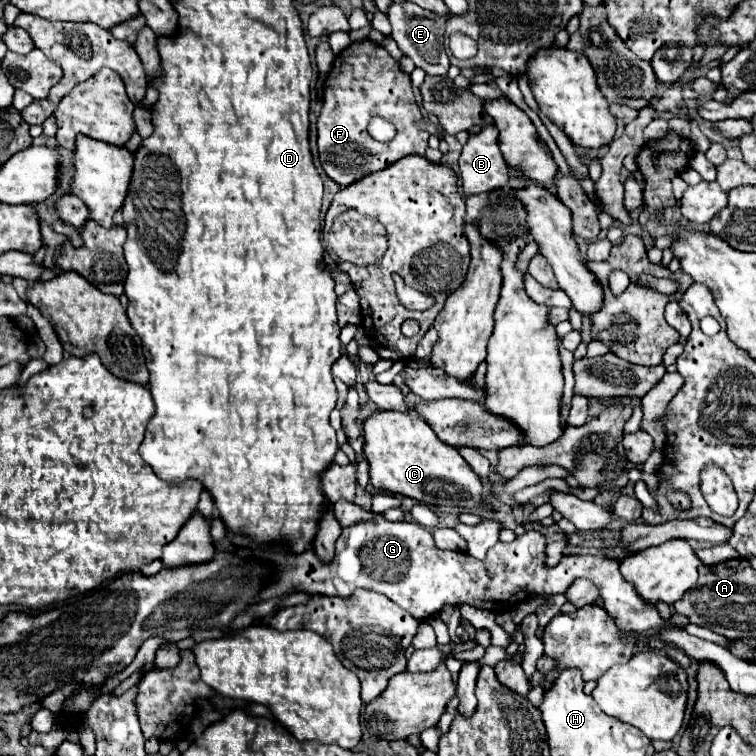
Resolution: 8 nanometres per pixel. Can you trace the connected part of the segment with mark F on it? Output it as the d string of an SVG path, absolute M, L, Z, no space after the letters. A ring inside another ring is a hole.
M364 40L364 42L354 42L350 48L346 48L342 54L336 56L332 70L326 76L324 82L324 104L322 104L322 112L318 116L318 154L320 154L320 164L324 168L324 172L340 186L350 186L354 182L358 182L360 178L368 176L370 172L380 172L384 168L388 168L390 164L394 164L396 160L410 156L410 154L418 154L424 156L426 148L428 148L428 138L430 134L426 130L418 128L418 122L422 120L422 112L420 106L414 100L412 94L412 82L410 76L404 74L398 68L398 62L378 44ZM374 116L382 116L390 122L394 122L396 126L396 138L388 144L384 142L376 142L374 138L368 136L366 132L366 124L370 118Z

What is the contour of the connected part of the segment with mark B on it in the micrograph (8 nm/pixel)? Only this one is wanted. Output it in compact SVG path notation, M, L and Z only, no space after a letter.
M486 126L480 134L470 136L462 148L458 166L464 196L504 188L508 184L510 168L498 148L498 130Z

